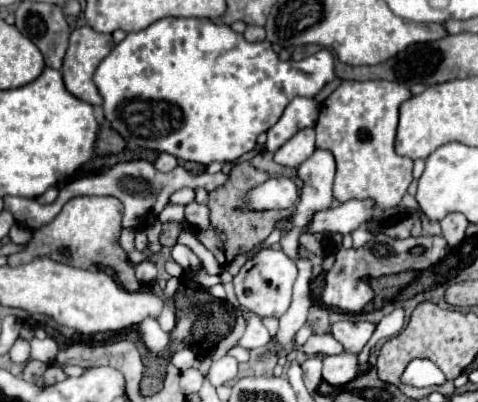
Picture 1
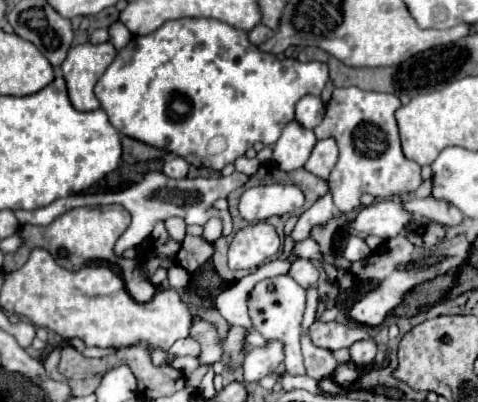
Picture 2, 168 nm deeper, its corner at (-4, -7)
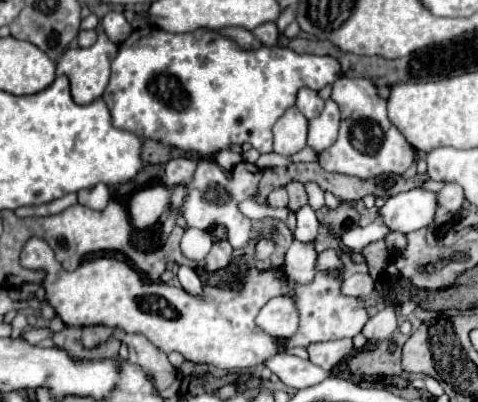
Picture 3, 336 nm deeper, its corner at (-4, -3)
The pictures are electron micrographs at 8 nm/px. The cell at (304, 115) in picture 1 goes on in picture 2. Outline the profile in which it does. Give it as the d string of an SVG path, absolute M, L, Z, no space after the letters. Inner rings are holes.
M303 96L299 102L297 102L297 108L295 108L295 120L303 126L303 128L309 128L313 130L325 116L325 104L319 96Z

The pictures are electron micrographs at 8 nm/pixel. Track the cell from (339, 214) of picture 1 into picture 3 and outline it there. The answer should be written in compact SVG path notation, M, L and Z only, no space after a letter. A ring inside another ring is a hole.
M413 188L397 196L387 198L385 206L379 210L379 218L397 232L413 232L425 228L433 222L439 208L437 192L425 188Z

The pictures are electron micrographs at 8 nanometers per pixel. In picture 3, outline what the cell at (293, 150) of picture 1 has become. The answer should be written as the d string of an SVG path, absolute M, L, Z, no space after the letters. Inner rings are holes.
M297 106L287 108L287 112L273 126L273 142L277 154L295 154L307 144L307 118Z

